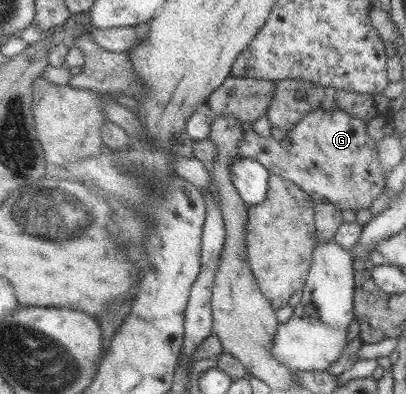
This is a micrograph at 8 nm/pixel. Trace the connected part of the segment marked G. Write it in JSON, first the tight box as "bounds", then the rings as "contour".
{"bounds":[237,108,384,210],"contour":[[[316,108],[303,115],[289,130],[283,140],[257,134],[247,128],[242,132],[237,148],[238,158],[252,158],[262,164],[269,174],[288,180],[307,193],[314,203],[328,202],[341,210],[363,210],[371,208],[371,202],[379,198],[384,189],[384,172],[377,154],[376,142],[369,138],[364,128],[366,123],[353,118],[346,111]]]}

